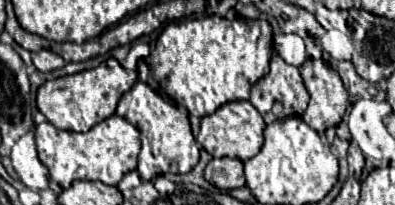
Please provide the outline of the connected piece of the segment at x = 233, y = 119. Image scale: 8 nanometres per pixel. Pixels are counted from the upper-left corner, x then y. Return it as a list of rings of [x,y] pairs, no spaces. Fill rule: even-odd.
[[[246,100],[228,102],[226,106],[220,106],[214,114],[204,116],[200,120],[200,131],[196,140],[214,158],[228,156],[228,158],[238,158],[244,162],[260,152],[262,142],[264,142],[264,126],[266,124],[264,124],[260,112],[250,102],[246,102]]]

